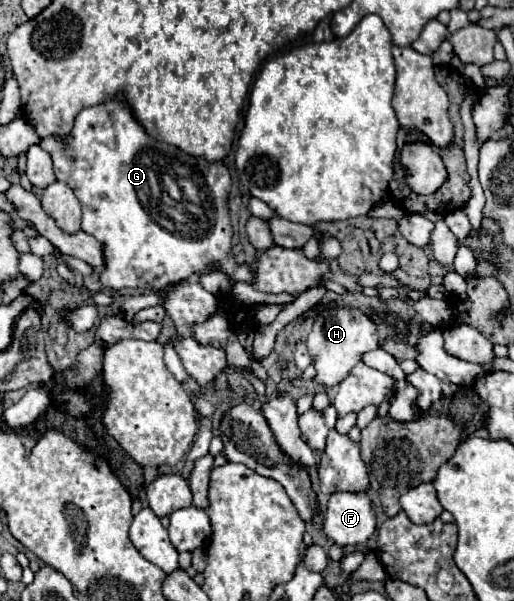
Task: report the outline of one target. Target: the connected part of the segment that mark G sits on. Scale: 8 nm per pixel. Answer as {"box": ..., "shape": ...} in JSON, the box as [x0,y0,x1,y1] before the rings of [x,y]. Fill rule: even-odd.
{"box":[39,94,257,290],"shape":[[[117,94],[97,106],[83,108],[77,114],[75,126],[67,136],[47,136],[39,142],[39,146],[51,154],[55,178],[71,186],[75,196],[79,198],[83,208],[81,230],[95,236],[101,242],[105,270],[99,274],[99,278],[103,286],[111,290],[163,290],[195,272],[209,272],[211,264],[215,264],[219,272],[223,272],[231,280],[233,286],[237,282],[253,284],[257,280],[255,270],[251,270],[247,262],[239,264],[233,254],[233,226],[227,206],[231,190],[229,168],[223,162],[209,162],[201,156],[191,156],[173,144],[159,144],[135,118],[123,94]],[[165,176],[171,178],[171,186],[175,184],[179,194],[167,192],[169,184],[165,182]],[[175,202],[189,202],[193,206],[175,206]]]}

